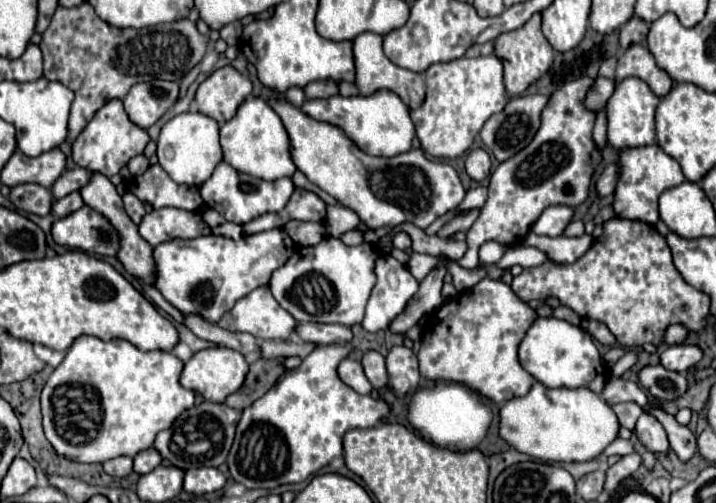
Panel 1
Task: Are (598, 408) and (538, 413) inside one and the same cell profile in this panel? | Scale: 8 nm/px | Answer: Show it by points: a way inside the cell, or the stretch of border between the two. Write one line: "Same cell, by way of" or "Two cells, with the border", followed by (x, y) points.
Same cell, by way of (568, 415)

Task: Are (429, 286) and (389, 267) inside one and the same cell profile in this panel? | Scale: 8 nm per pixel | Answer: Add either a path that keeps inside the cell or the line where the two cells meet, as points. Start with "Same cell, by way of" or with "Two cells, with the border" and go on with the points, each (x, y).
Two cells, with the border (388, 329), (390, 323), (405, 309), (405, 306), (408, 304), (408, 301), (416, 294), (416, 291), (418, 291), (419, 282)

